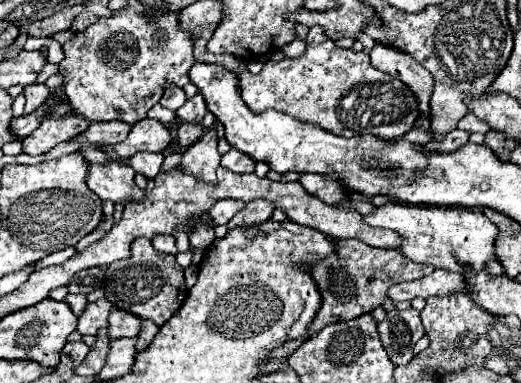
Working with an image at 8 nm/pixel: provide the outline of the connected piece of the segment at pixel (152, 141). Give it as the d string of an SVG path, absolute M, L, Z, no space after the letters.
M143 118L131 126L129 136L113 146L107 146L103 152L111 162L127 164L127 160L137 152L163 152L171 142L171 132L157 120Z

